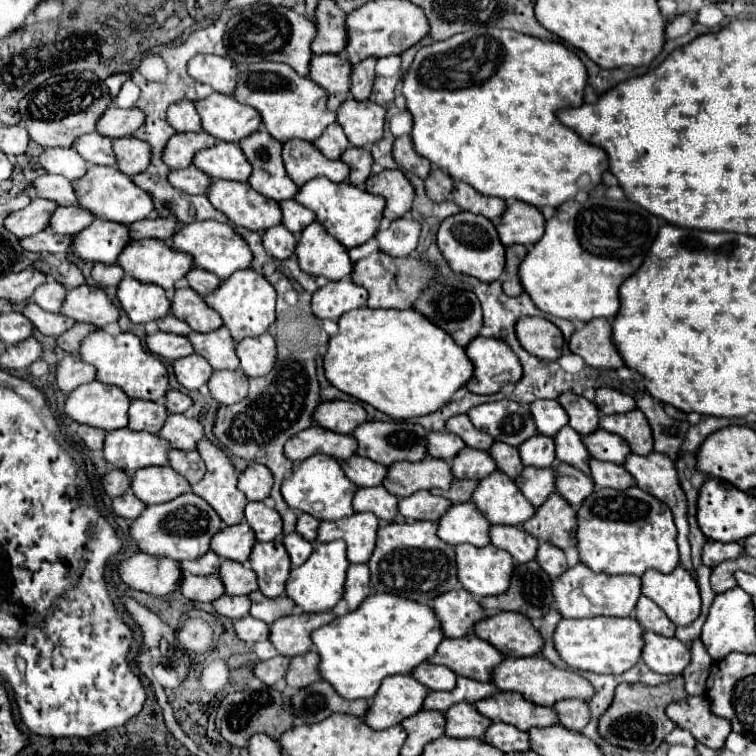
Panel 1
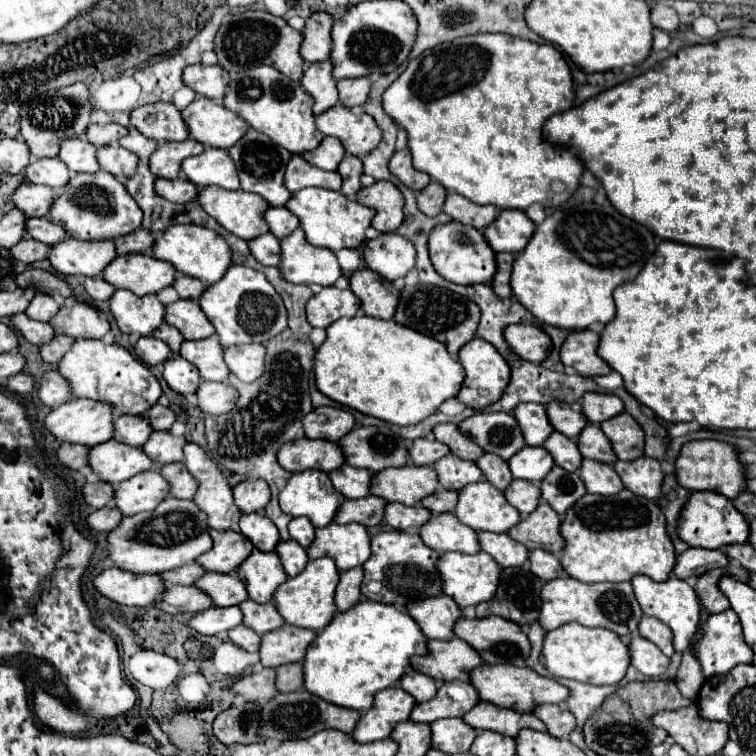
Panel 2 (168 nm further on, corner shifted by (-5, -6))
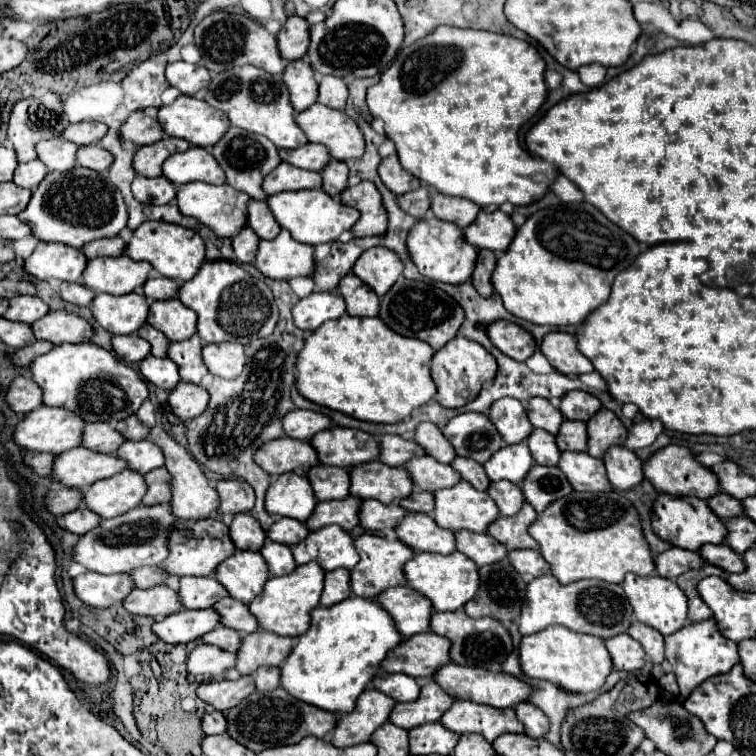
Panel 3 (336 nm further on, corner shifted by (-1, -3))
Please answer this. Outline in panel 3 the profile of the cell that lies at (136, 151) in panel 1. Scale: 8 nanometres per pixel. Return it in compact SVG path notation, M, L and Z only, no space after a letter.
M98 143L78 147L78 153L76 153L76 161L78 161L80 167L94 169L94 171L98 171L98 173L108 171L112 159L114 159L114 157L112 157L106 149L102 149Z

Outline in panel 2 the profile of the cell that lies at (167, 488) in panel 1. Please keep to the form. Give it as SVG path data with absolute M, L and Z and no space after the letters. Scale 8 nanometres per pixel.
M146 470L120 482L114 492L114 506L118 506L124 516L134 516L154 510L164 498L168 498L170 484L166 484L158 470Z

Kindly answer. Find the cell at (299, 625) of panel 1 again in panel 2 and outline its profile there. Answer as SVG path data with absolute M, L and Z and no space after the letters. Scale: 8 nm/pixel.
M290 624L272 630L262 636L260 662L266 668L278 668L288 662L302 662L308 644L318 636L318 632L308 628L290 628Z

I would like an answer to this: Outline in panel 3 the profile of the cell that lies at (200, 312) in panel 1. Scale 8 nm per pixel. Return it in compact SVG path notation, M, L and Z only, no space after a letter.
M178 299L154 301L150 305L148 323L162 331L168 341L184 341L196 333L196 313L178 303Z

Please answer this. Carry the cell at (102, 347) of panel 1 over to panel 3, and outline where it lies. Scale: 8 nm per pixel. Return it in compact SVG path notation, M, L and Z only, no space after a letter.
M88 341L52 347L46 355L36 357L28 369L30 379L34 379L34 383L42 389L42 405L64 407L82 417L84 423L108 421L114 425L138 411L148 397L146 381L132 367L120 361L114 353Z

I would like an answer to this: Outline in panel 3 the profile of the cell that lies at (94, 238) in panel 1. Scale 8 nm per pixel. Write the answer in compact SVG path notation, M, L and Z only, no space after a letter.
M38 243L34 253L24 261L24 271L40 281L80 281L86 261L80 249L58 243Z

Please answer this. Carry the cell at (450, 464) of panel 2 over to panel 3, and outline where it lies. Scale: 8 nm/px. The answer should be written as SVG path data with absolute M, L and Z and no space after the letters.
M424 455L424 457L414 457L406 461L406 471L412 479L412 483L422 489L422 491L436 491L444 487L452 487L454 483L460 481L460 475L450 469L450 465L442 465L436 459Z

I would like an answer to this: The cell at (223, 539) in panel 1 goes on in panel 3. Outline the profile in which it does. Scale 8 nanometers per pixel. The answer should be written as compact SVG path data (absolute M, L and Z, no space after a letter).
M210 517L198 519L198 521L178 519L170 533L170 553L168 553L166 561L162 561L160 567L166 569L168 575L176 575L176 577L184 577L184 575L210 577L214 573L214 569L224 559L228 559L234 551L236 551L236 547L230 539L230 531L222 521L210 519Z

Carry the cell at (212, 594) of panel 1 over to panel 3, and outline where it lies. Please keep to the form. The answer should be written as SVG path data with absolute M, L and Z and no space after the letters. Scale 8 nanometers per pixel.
M156 585L146 591L132 589L128 599L122 601L122 607L132 615L148 615L148 617L166 617L180 609L178 593L166 585Z

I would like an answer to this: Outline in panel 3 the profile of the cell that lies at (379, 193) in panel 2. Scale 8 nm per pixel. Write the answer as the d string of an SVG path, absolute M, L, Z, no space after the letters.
M360 181L356 187L346 187L340 195L344 205L358 209L360 219L354 223L354 237L382 235L386 231L386 211L382 207L382 197L372 181Z

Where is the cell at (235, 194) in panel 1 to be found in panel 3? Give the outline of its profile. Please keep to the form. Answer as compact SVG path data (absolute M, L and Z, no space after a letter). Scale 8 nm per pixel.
M186 183L178 187L176 191L176 203L182 215L194 217L202 221L210 231L214 231L218 237L234 237L244 225L246 225L246 203L248 203L246 193L238 193L230 185L208 185L208 183Z

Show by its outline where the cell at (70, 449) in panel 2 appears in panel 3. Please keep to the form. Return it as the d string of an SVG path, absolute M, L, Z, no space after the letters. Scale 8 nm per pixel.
M26 453L24 455L24 465L28 465L40 477L48 477L52 473L52 461L54 461L54 455L50 453Z

